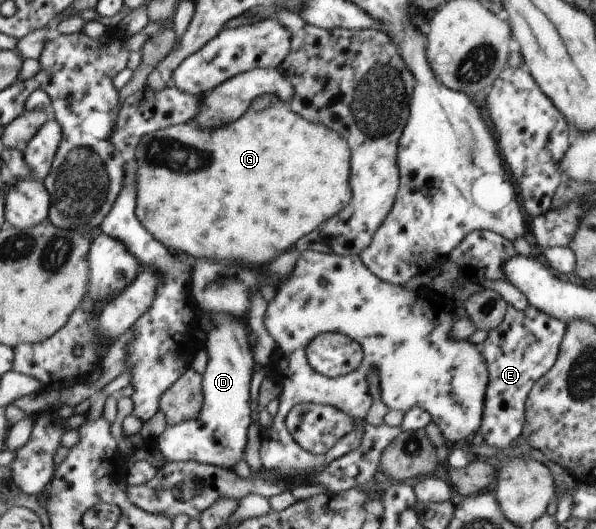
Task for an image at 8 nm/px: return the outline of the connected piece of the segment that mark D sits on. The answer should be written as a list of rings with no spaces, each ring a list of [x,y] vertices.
[[[233,314],[207,315],[213,327],[205,333],[203,346],[207,359],[201,375],[201,410],[193,420],[185,420],[175,426],[167,425],[161,436],[150,442],[150,446],[159,450],[165,463],[195,461],[232,470],[244,458],[247,426],[251,422],[249,382],[253,358],[245,340],[243,324],[233,320]]]

